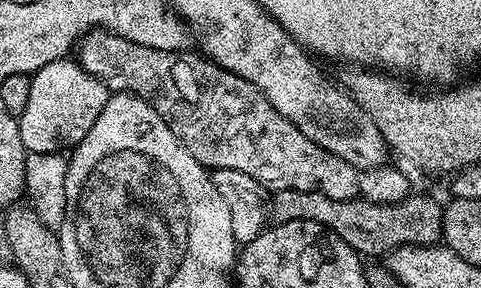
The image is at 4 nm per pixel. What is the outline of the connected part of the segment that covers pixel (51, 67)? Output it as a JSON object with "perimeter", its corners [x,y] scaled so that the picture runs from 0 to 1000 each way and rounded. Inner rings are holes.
{"perimeter":[[[143,198],[108,208],[62,260],[58,361],[46,396],[35,399],[42,486],[67,535],[119,535],[162,503],[166,486],[200,431],[200,403],[216,389],[216,361],[231,316],[216,288],[183,253],[170,226]]]}

